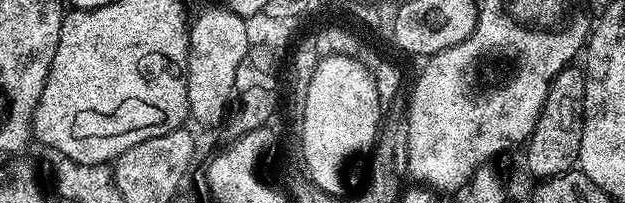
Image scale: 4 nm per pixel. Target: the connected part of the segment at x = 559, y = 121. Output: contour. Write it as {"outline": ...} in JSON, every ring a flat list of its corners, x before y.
{"outline":[[567,66,561,68,550,83,544,106,540,110,540,118,532,130,530,139,525,141,526,168,534,178,559,176,562,172,571,171,578,163,580,138,582,137,582,115,584,114,584,94,586,93,586,74,581,67]]}

